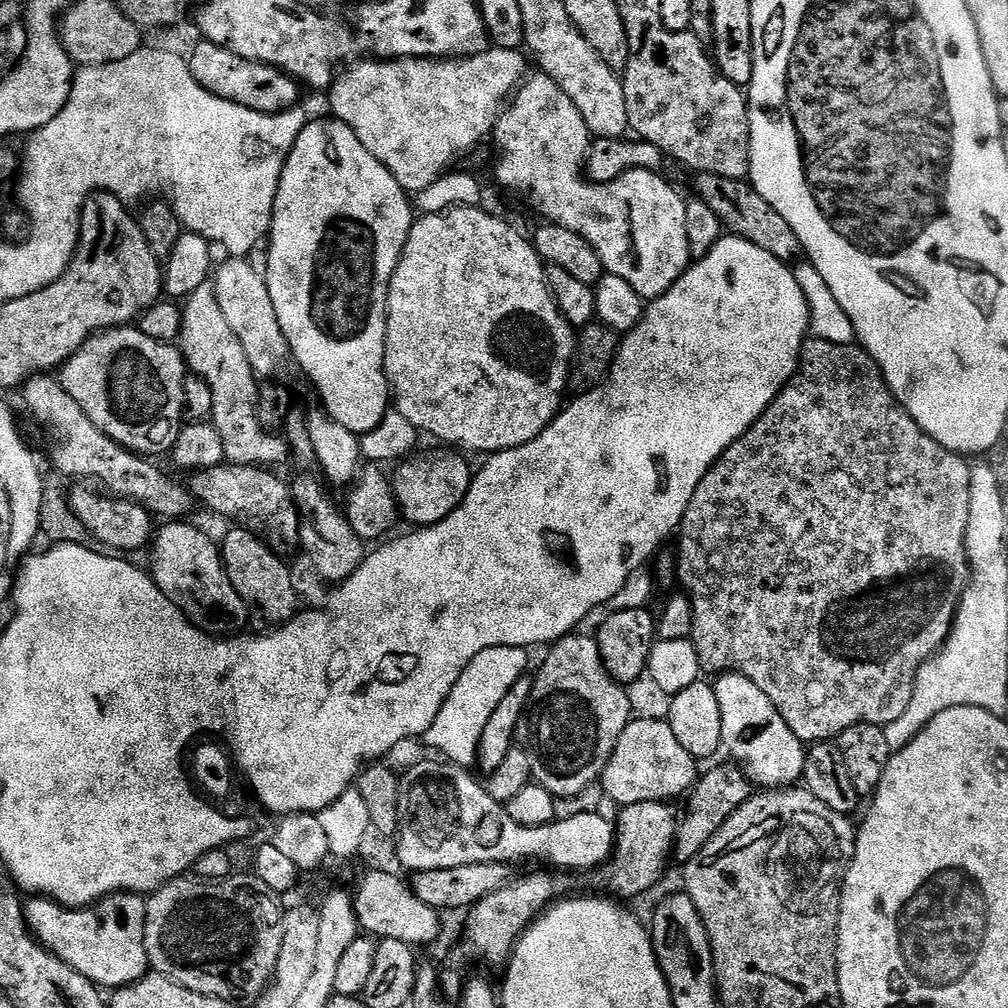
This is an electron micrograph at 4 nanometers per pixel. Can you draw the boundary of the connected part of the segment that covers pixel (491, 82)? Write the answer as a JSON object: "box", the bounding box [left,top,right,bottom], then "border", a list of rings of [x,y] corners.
{"box":[327,46,529,194],"border":[[[490,46],[476,56],[463,58],[364,58],[345,67],[332,81],[327,93],[332,103],[331,115],[358,134],[358,142],[362,142],[362,146],[366,146],[366,150],[370,150],[370,154],[394,174],[405,192],[415,194],[426,190],[426,186],[434,186],[434,182],[455,165],[452,163],[463,152],[471,153],[479,145],[476,143],[495,129],[496,117],[529,71],[529,61],[526,56],[524,61],[523,55],[523,51],[514,48]]]}

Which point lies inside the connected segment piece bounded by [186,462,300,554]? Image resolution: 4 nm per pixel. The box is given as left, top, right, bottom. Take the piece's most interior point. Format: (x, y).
(252, 496)

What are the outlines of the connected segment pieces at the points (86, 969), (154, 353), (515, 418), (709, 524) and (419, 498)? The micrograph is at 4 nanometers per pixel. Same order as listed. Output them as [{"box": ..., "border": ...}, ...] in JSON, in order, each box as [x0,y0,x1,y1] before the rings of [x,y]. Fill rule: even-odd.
[{"box":[24,892,150,989],"border":[[[116,892],[87,908],[66,908],[46,896],[32,896],[24,905],[24,916],[28,929],[42,947],[101,989],[124,988],[150,971],[144,945],[146,900],[143,895]]]},{"box":[59,326,186,458],"border":[[[121,326],[97,332],[59,369],[60,385],[82,406],[82,414],[98,426],[114,442],[131,452],[156,458],[159,452],[171,453],[186,420],[184,378],[186,365],[175,343],[155,341],[136,326]]]},{"box":[384,208,577,454],"border":[[[452,208],[448,212],[435,212],[429,216],[421,215],[415,221],[408,235],[402,258],[392,275],[388,291],[388,329],[386,330],[386,350],[384,351],[384,373],[388,376],[388,386],[394,397],[395,411],[401,412],[419,429],[429,432],[441,440],[441,445],[456,450],[495,454],[518,446],[526,446],[565,407],[564,391],[569,391],[572,375],[572,361],[576,359],[577,333],[566,322],[558,310],[556,299],[548,287],[546,265],[536,253],[531,239],[523,236],[516,228],[511,228],[504,220],[484,212],[479,208]]]},{"box":[674,338,973,746],"border":[[[815,338],[805,340],[804,348],[800,352],[800,367],[792,376],[792,381],[776,395],[774,402],[770,402],[770,406],[760,415],[758,422],[754,422],[754,426],[750,426],[750,430],[746,430],[746,434],[742,434],[742,438],[738,438],[717,458],[716,464],[702,478],[702,482],[698,482],[698,490],[694,490],[694,498],[690,498],[690,506],[680,520],[678,529],[680,549],[675,549],[674,552],[676,579],[679,587],[684,587],[681,589],[692,599],[694,630],[690,639],[692,645],[698,650],[701,669],[705,673],[712,672],[711,674],[737,672],[750,678],[750,682],[754,682],[754,686],[758,686],[758,690],[762,690],[762,694],[766,694],[766,698],[770,698],[770,702],[774,702],[774,706],[778,710],[778,714],[782,714],[786,726],[790,726],[790,730],[794,730],[794,734],[799,740],[803,740],[808,746],[835,741],[846,730],[850,730],[850,726],[858,726],[859,724],[883,726],[895,722],[905,712],[906,706],[910,706],[910,698],[916,689],[917,670],[944,647],[948,635],[952,633],[952,623],[956,620],[960,599],[964,597],[964,591],[968,588],[970,569],[968,567],[968,551],[964,543],[966,542],[966,526],[970,522],[970,474],[972,470],[973,465],[961,453],[946,450],[946,446],[934,442],[934,438],[930,438],[930,434],[926,434],[922,430],[922,426],[918,426],[918,422],[914,422],[912,415],[896,401],[896,395],[890,390],[888,383],[884,381],[884,373],[880,371],[876,361],[872,359],[872,355],[864,351],[863,347],[857,346],[855,343],[835,345],[834,342]]]},{"box":[394,450,474,526],"border":[[[456,450],[440,451],[444,452],[428,452],[425,456],[413,455],[399,465],[401,468],[397,470],[396,476],[394,472],[394,487],[396,500],[400,504],[400,515],[405,521],[409,520],[412,526],[427,526],[442,522],[442,518],[450,515],[464,501],[472,485],[474,472],[473,469],[468,469],[467,462],[463,460],[465,457]]]}]

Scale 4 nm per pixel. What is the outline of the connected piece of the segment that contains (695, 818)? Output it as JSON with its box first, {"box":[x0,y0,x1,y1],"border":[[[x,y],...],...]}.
{"box":[672,762,754,866],"border":[[[735,762],[727,763],[713,763],[713,768],[705,776],[703,773],[692,785],[692,791],[687,793],[688,805],[684,812],[682,808],[676,826],[676,841],[672,847],[672,860],[678,862],[677,865],[683,866],[693,860],[710,842],[710,838],[714,838],[714,834],[722,830],[726,818],[730,818],[730,814],[734,814],[734,810],[738,810],[738,806],[745,804],[754,794],[754,785],[747,772]]]}

